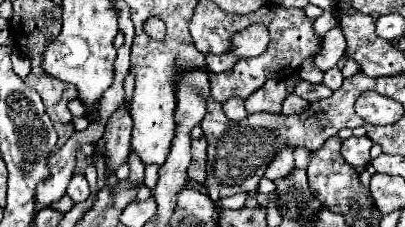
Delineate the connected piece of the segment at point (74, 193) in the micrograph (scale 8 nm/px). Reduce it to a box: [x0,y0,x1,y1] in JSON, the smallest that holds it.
[67,174,89,204]

